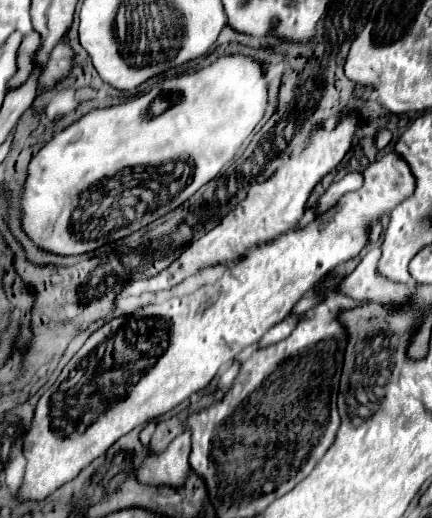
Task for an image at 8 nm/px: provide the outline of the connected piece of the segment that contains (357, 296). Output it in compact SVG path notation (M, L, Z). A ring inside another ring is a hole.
M372 248L356 266L356 270L336 286L336 292L344 292L358 302L374 300L380 304L402 304L408 294L408 286L390 282L388 278L382 278L382 274L378 274L380 256L382 250Z

